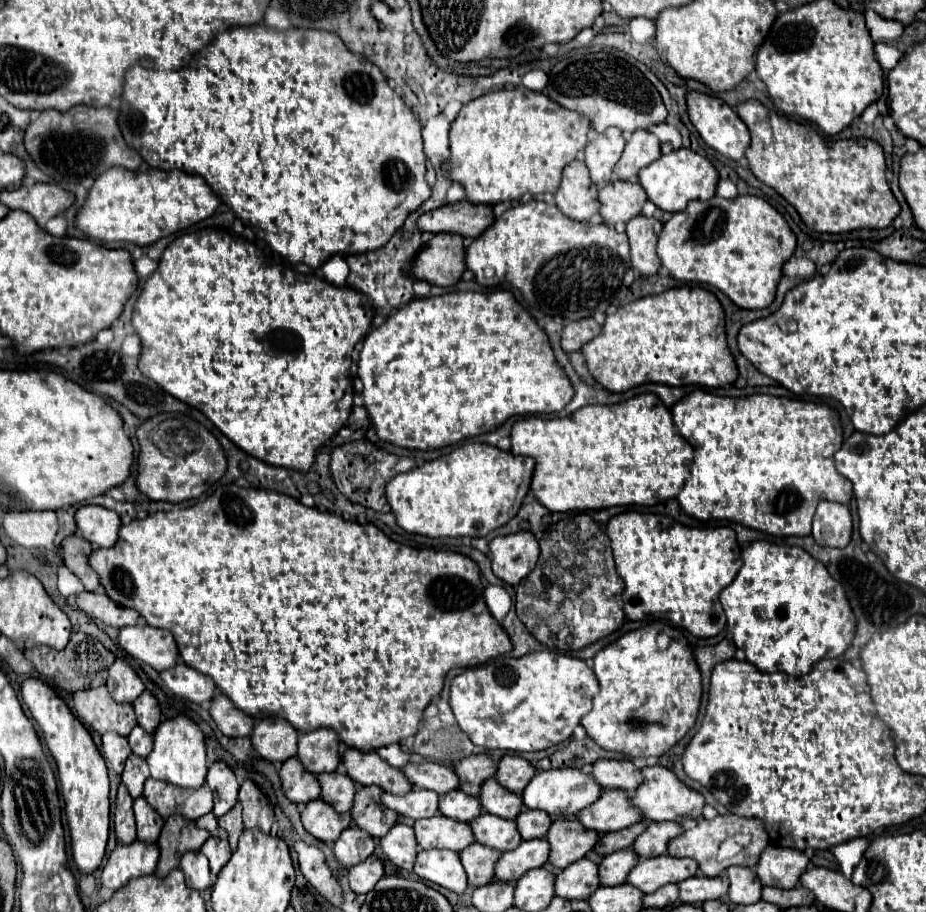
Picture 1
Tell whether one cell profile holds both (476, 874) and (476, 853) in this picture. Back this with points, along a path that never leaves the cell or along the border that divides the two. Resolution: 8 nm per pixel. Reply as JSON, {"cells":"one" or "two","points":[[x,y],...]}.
{"cells":"one","points":[[474,865]]}

